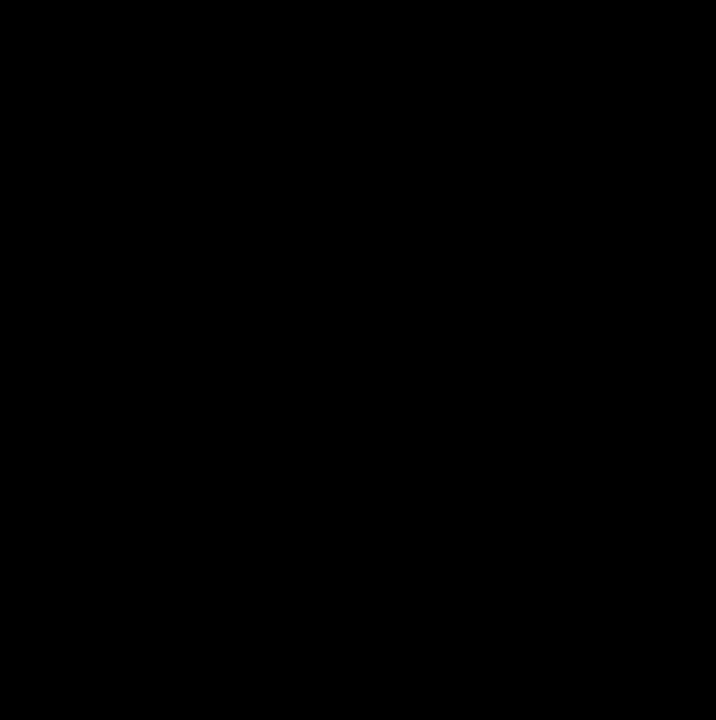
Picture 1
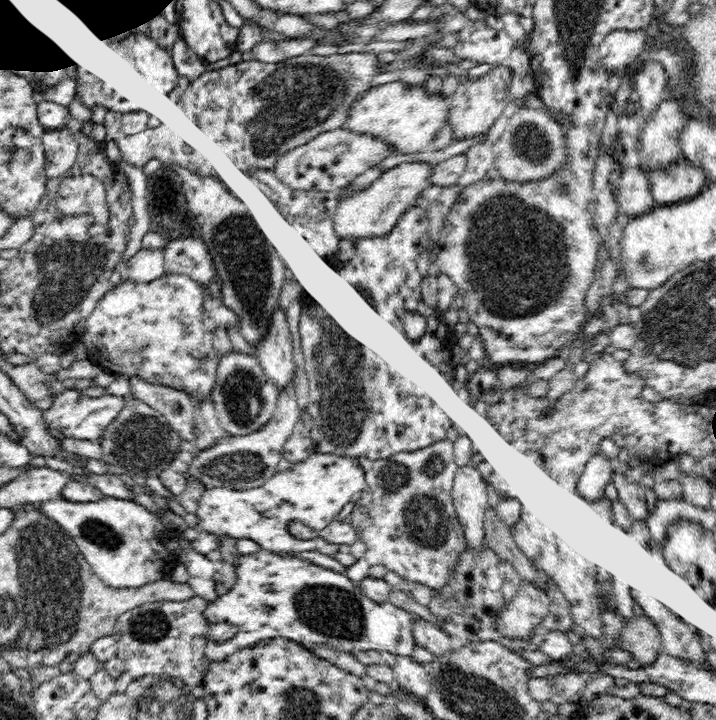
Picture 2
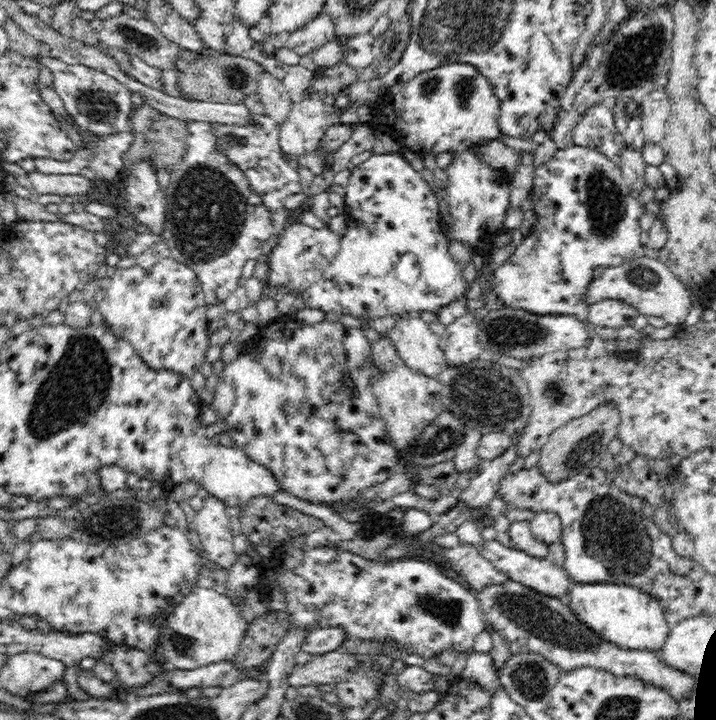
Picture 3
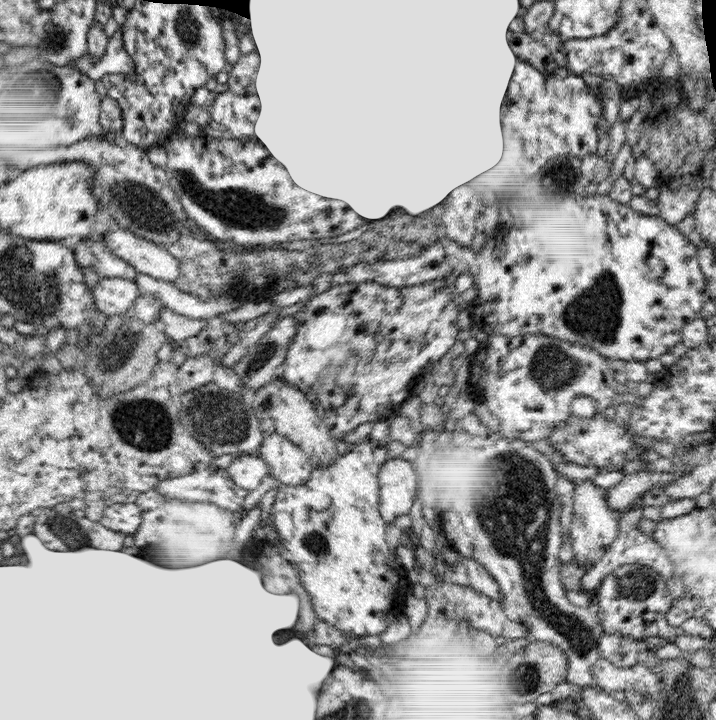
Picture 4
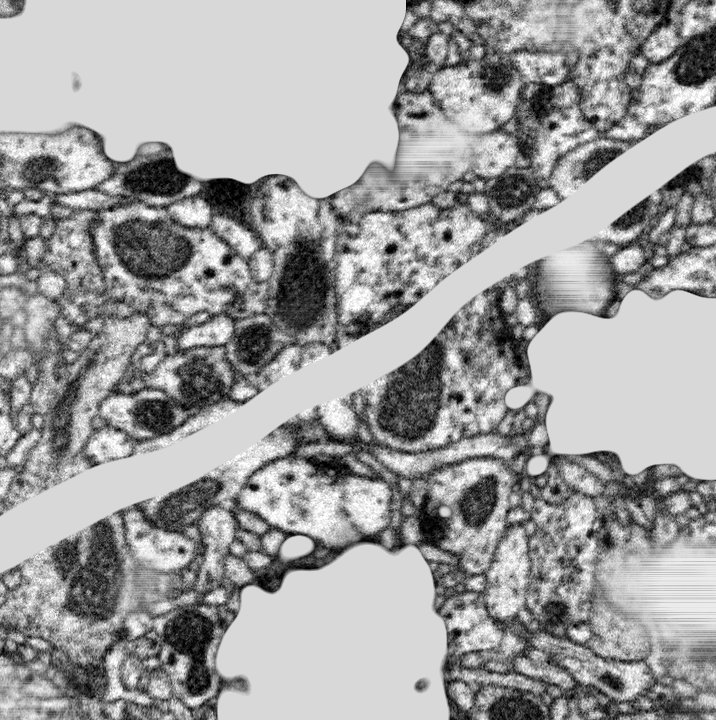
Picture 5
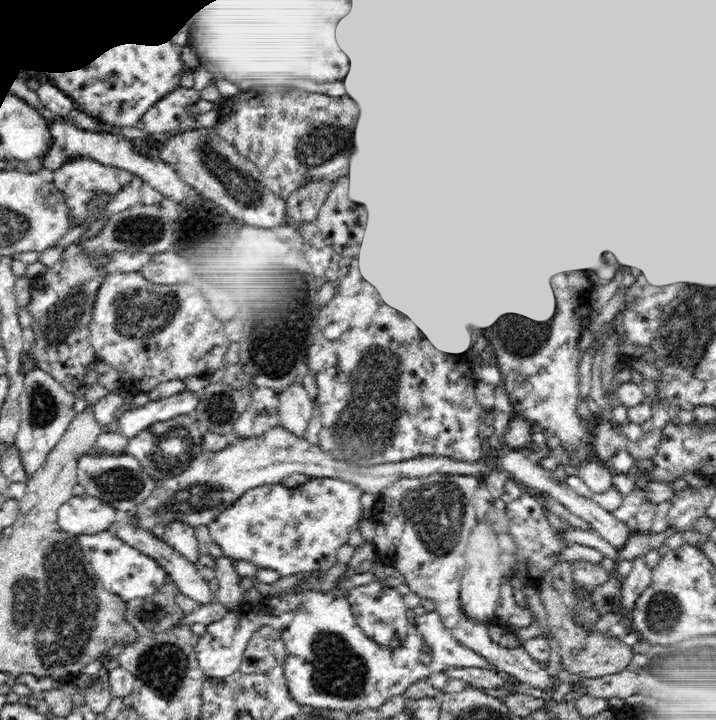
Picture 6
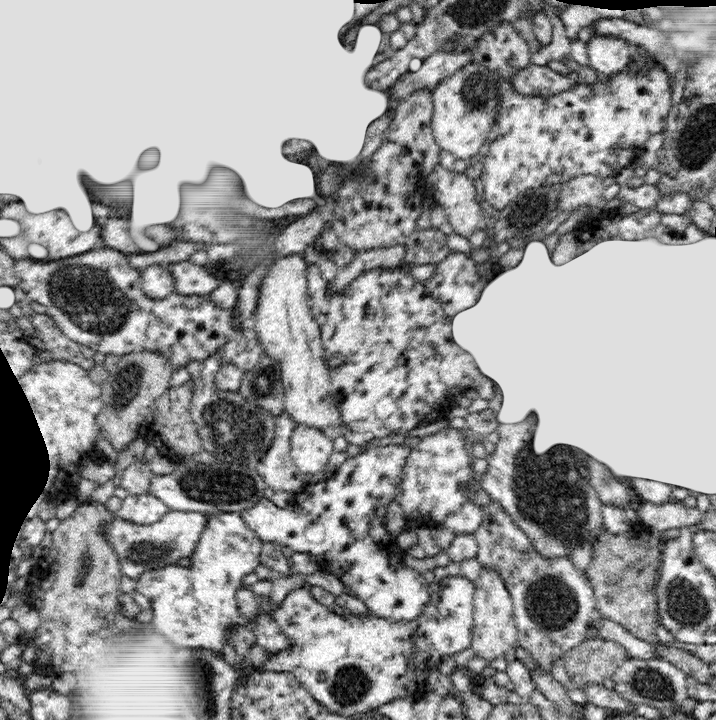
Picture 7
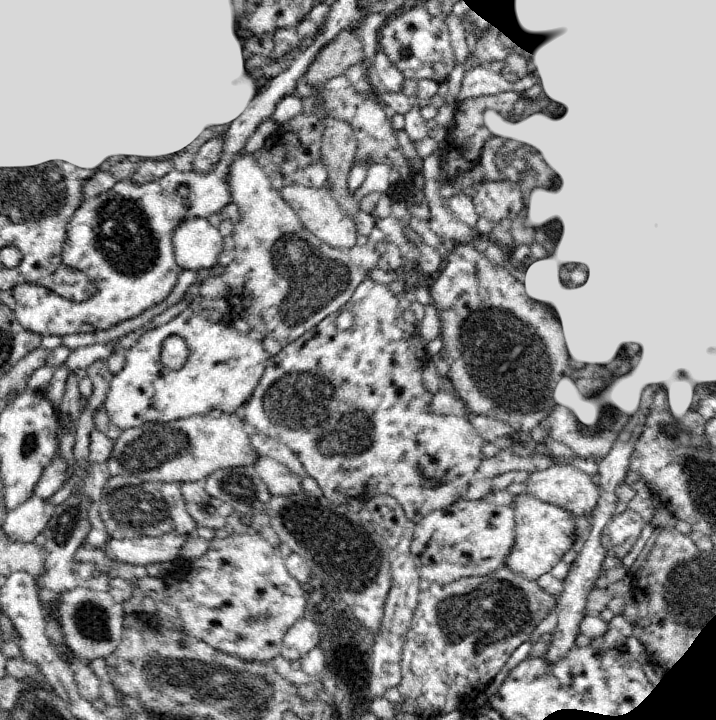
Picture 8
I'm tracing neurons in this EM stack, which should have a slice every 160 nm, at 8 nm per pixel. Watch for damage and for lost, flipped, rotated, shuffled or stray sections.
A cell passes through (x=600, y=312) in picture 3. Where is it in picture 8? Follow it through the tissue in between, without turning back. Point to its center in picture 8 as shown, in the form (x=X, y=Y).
(x=27, y=520)

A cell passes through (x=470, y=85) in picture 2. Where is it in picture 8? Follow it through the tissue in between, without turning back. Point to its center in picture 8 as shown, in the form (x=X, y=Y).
(x=564, y=485)

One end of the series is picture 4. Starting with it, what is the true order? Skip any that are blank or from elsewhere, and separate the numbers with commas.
4, 3, 7, 5, 6, 8, 2

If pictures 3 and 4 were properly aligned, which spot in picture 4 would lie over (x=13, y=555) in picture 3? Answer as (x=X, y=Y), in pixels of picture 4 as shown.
(x=614, y=136)

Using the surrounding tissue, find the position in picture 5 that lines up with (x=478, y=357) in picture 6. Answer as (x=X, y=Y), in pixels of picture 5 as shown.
(x=517, y=334)

